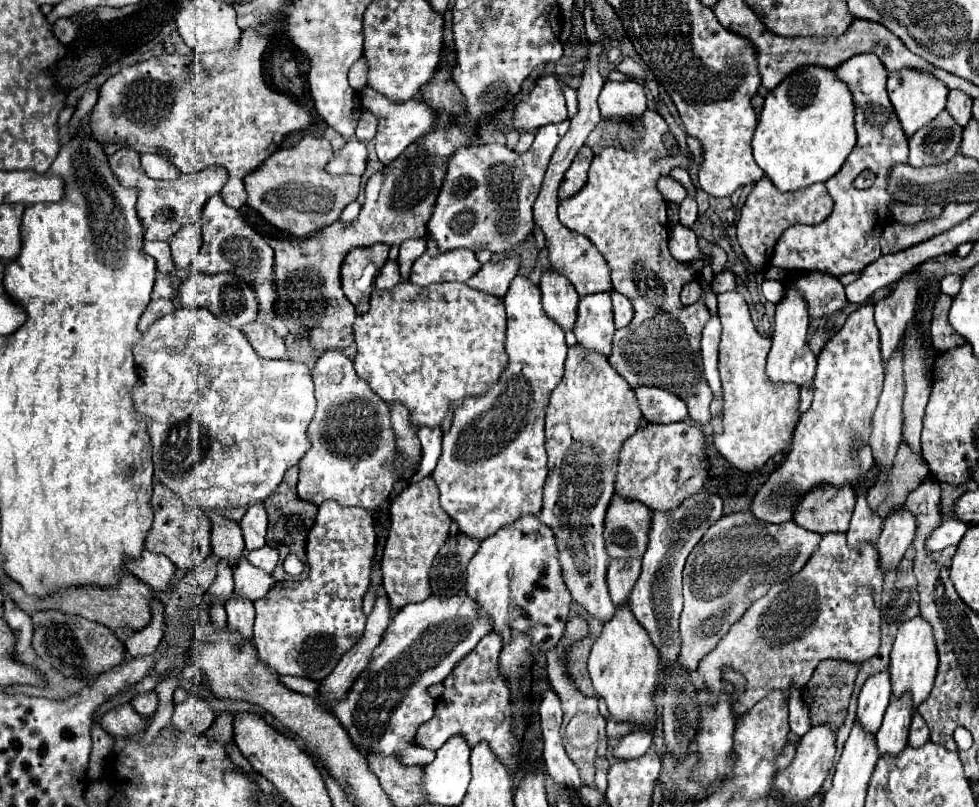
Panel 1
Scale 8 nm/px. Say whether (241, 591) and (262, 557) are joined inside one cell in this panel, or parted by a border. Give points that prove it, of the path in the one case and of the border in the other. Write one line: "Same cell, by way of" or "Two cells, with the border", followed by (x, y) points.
Two cells, with the border (244, 555), (253, 566), (260, 568), (261, 570), (263, 570), (263, 572), (266, 572), (267, 574), (272, 574)

